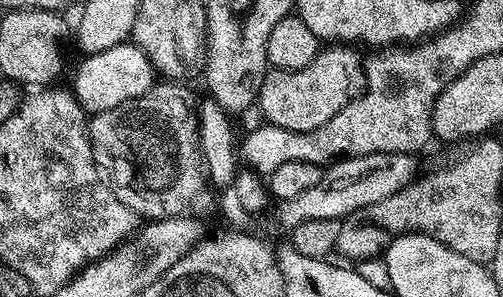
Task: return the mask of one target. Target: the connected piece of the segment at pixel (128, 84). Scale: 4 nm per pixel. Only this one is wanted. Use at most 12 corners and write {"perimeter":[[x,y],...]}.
{"perimeter":[[132,42],[79,61],[72,91],[87,114],[140,98],[154,68]]}

